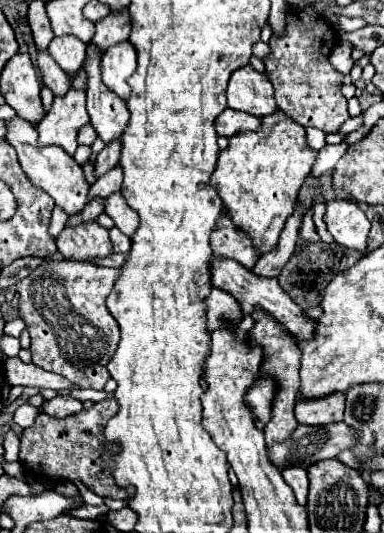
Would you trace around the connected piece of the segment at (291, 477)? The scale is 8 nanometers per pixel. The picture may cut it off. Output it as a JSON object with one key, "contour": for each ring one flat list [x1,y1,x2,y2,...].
{"contour":[[286,467,282,471,284,481,294,489,296,501,300,507,306,507,306,495,308,495,308,477,306,477,306,469,304,467]]}

